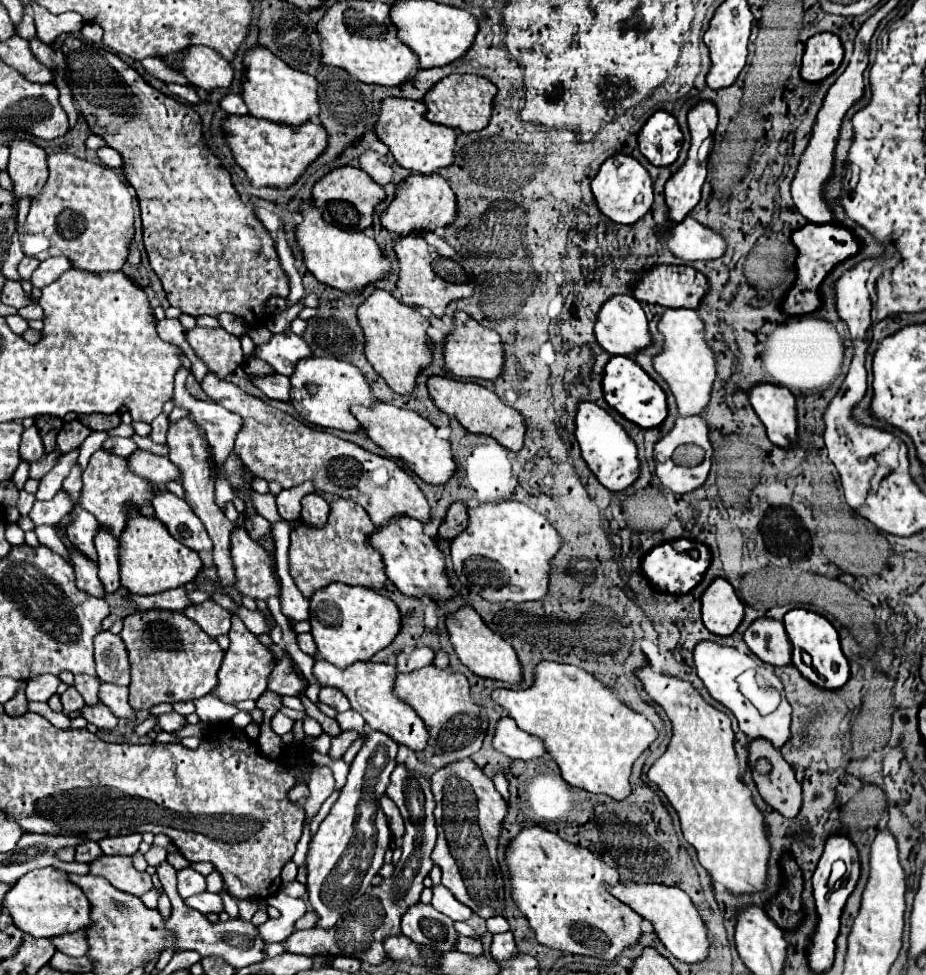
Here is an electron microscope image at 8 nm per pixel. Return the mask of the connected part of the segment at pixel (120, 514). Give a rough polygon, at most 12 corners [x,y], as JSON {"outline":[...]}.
{"outline":[[104,449],[84,471],[82,507],[122,533],[126,503],[154,515],[152,483]]}

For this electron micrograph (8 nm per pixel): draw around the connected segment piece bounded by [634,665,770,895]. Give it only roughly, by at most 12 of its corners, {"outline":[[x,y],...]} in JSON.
{"outline":[[634,673],[672,721],[648,779],[698,861],[760,891],[770,845],[726,713],[688,681]]}

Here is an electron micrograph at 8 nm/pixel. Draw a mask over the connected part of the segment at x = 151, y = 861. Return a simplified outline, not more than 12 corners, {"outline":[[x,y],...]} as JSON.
{"outline":[[150,847],[144,855],[148,865],[158,867],[166,861],[166,849]]}

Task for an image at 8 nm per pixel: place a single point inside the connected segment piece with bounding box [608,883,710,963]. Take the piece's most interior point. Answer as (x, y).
(675, 920)

